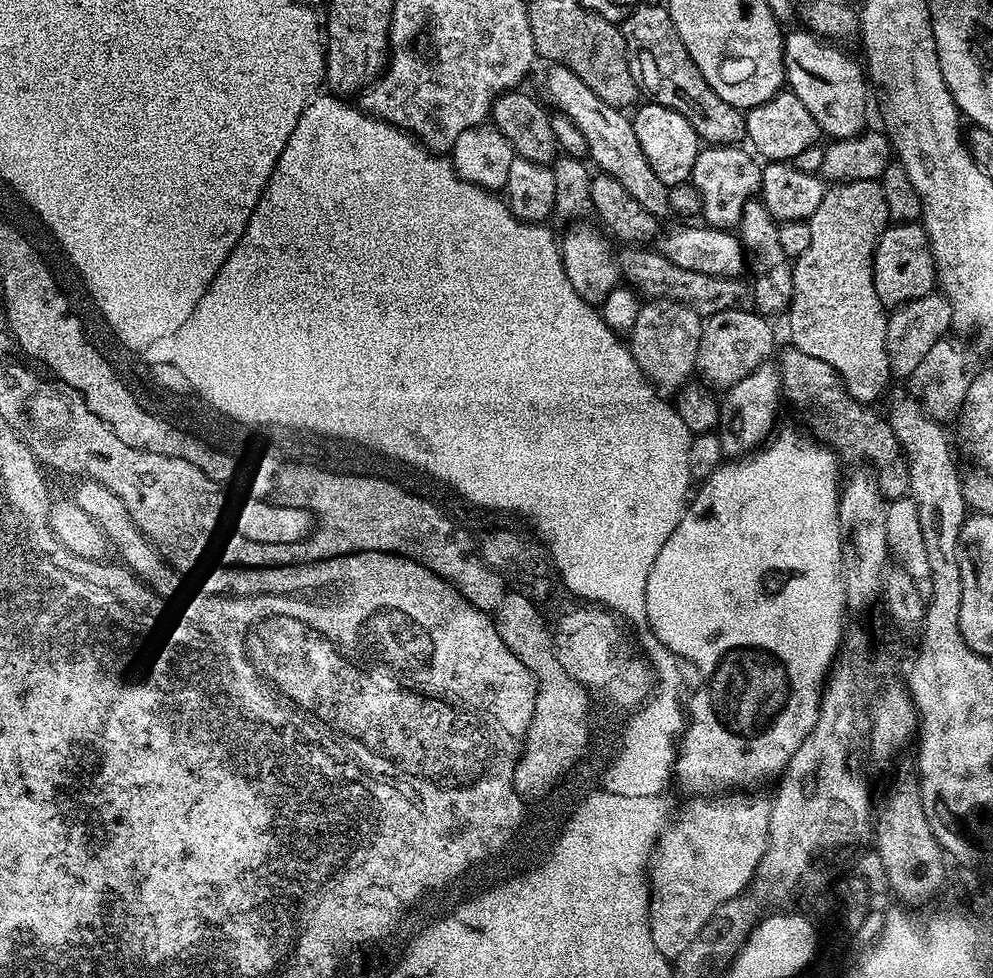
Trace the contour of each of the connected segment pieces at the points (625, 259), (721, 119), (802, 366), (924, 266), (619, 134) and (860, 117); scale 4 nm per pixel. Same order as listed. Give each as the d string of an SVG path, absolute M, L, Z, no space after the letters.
M663 251L656 252L624 252L619 253L620 270L623 279L627 281L632 288L639 293L641 297L648 300L674 300L677 304L688 304L691 308L697 310L705 310L709 313L721 312L727 308L735 308L741 303L740 295L745 295L746 288L739 283L741 282L734 276L711 276L710 274L698 274L694 270L682 270L678 266L674 266L674 262L670 262L664 257Z
M663 3L643 4L633 8L622 21L625 46L631 61L629 70L638 77L639 91L648 95L645 97L651 103L682 114L705 145L739 145L745 139L745 113L730 106L730 102L722 102L722 98L714 94L710 82L702 78L702 70L694 66L694 58L690 58L686 46L682 46L682 38L678 38L678 30L674 30L667 7Z
M788 346L785 347L786 350L781 354L780 360L778 359L778 367L782 373L782 386L781 391L785 401L787 400L800 412L802 412L802 416L805 422L808 424L807 429L816 436L817 439L823 440L830 448L833 449L834 452L845 461L848 460L860 460L856 462L862 462L864 458L868 461L872 462L872 470L875 475L876 481L879 484L879 490L882 495L884 495L884 499L891 502L897 500L898 498L902 498L903 496L909 495L908 487L910 486L910 474L908 473L908 460L904 456L904 447L900 445L898 442L898 438L894 434L894 430L890 425L888 425L887 419L880 413L880 415L876 412L877 409L874 409L871 405L862 404L857 402L856 399L846 390L844 380L841 379L840 375L834 370L832 366L826 366L826 362L818 362L818 358L810 358L810 354L802 354L802 350L798 350L797 348Z
M916 222L893 223L885 228L872 255L872 277L876 296L888 310L895 310L906 302L929 295L937 287L938 281L932 247L923 226Z
M552 64L548 69L549 72L544 76L544 92L549 100L547 103L555 111L566 114L566 118L570 118L574 126L582 130L591 163L596 163L601 173L617 179L650 214L657 218L667 217L669 185L654 178L654 170L650 170L650 162L646 162L646 154L642 154L642 146L638 146L631 119L627 115L624 117L625 113L621 109L604 104L570 69L558 64Z
M802 30L802 32L792 32L787 33L784 36L784 75L786 77L786 84L790 91L799 98L802 102L802 106L806 106L806 110L810 110L810 114L814 114L814 122L818 122L818 126L820 127L821 133L825 137L831 138L832 140L845 140L846 138L850 138L851 136L858 136L861 132L865 131L866 125L864 124L868 120L868 104L864 99L867 96L870 96L870 84L866 79L865 69L862 67L861 61L859 59L851 60L850 57L847 56L846 53L843 52L843 47L837 46L835 43L829 42L819 36L816 33L811 32L809 30Z

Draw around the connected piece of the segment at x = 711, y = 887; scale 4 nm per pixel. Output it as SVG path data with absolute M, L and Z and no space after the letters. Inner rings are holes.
M748 790L731 794L712 794L688 798L676 817L664 825L664 833L656 844L656 851L649 864L650 932L654 946L663 956L675 958L694 942L702 927L726 902L745 891L744 888L757 875L766 854L770 834L772 800L764 796L751 796Z

